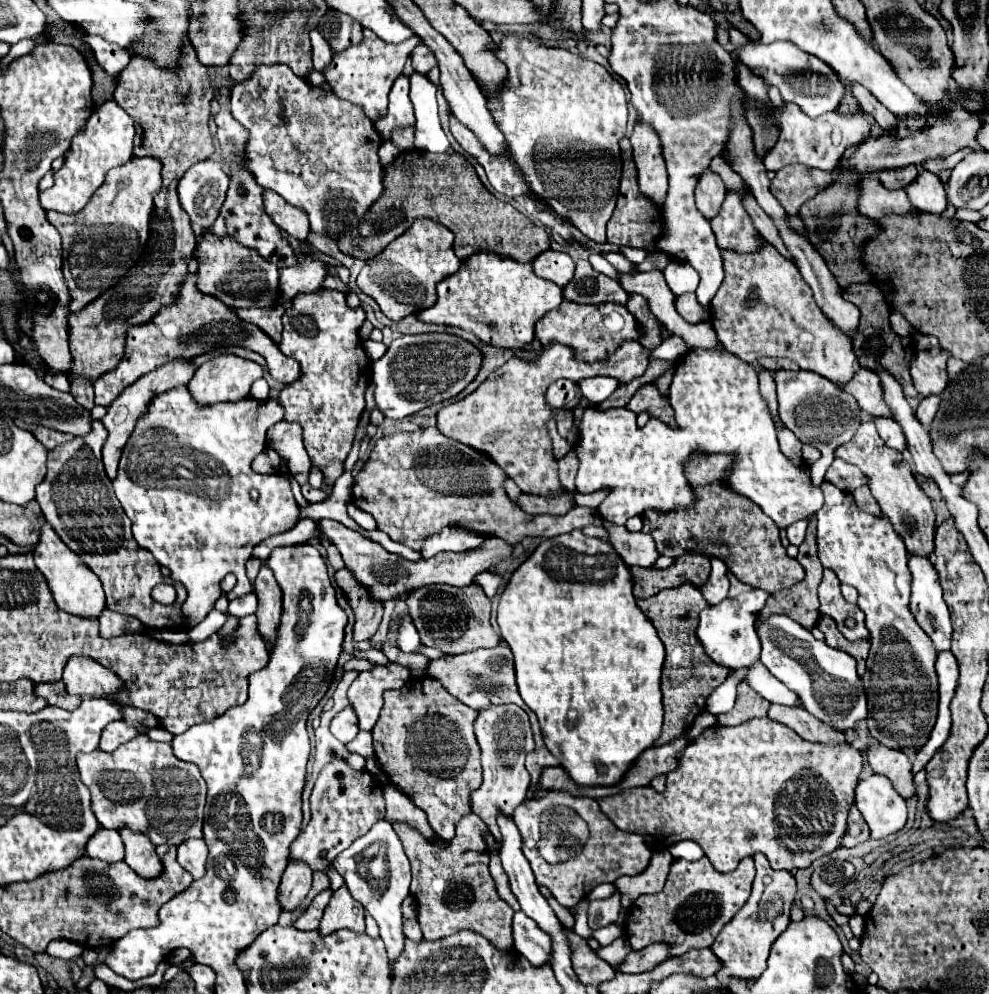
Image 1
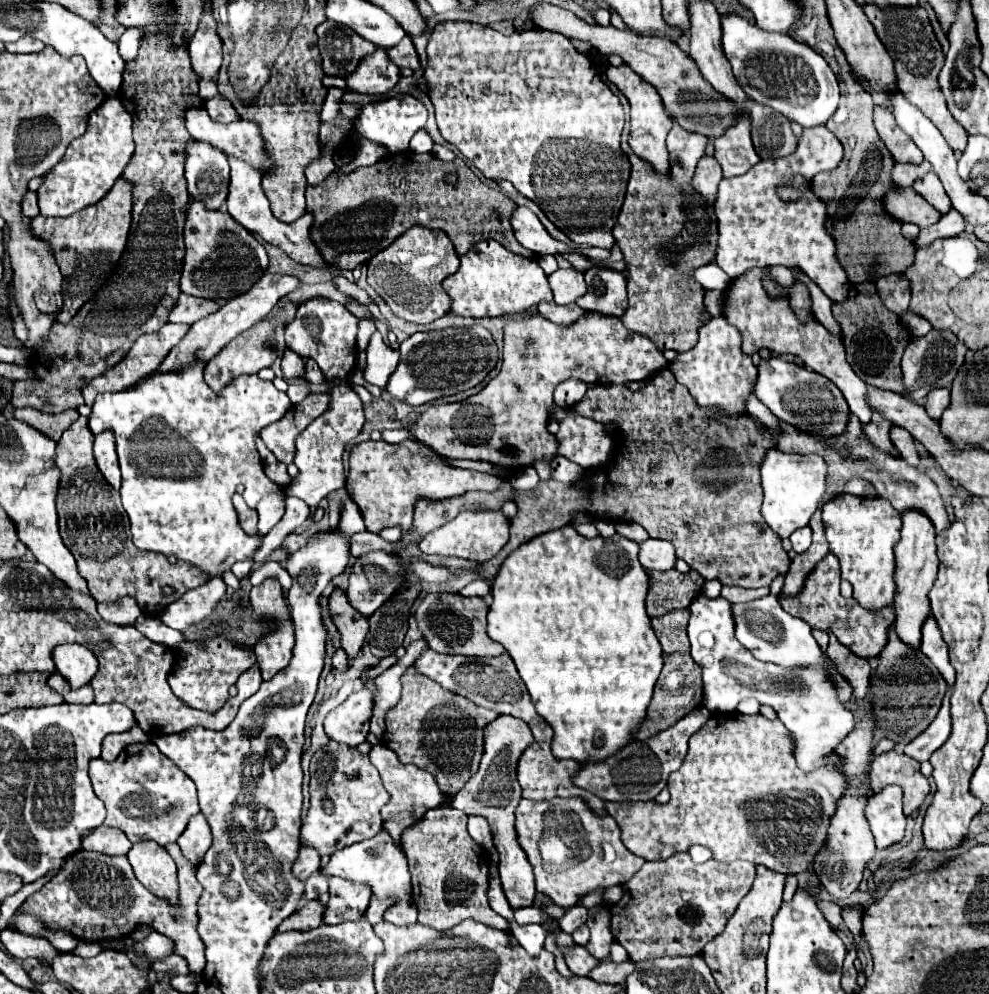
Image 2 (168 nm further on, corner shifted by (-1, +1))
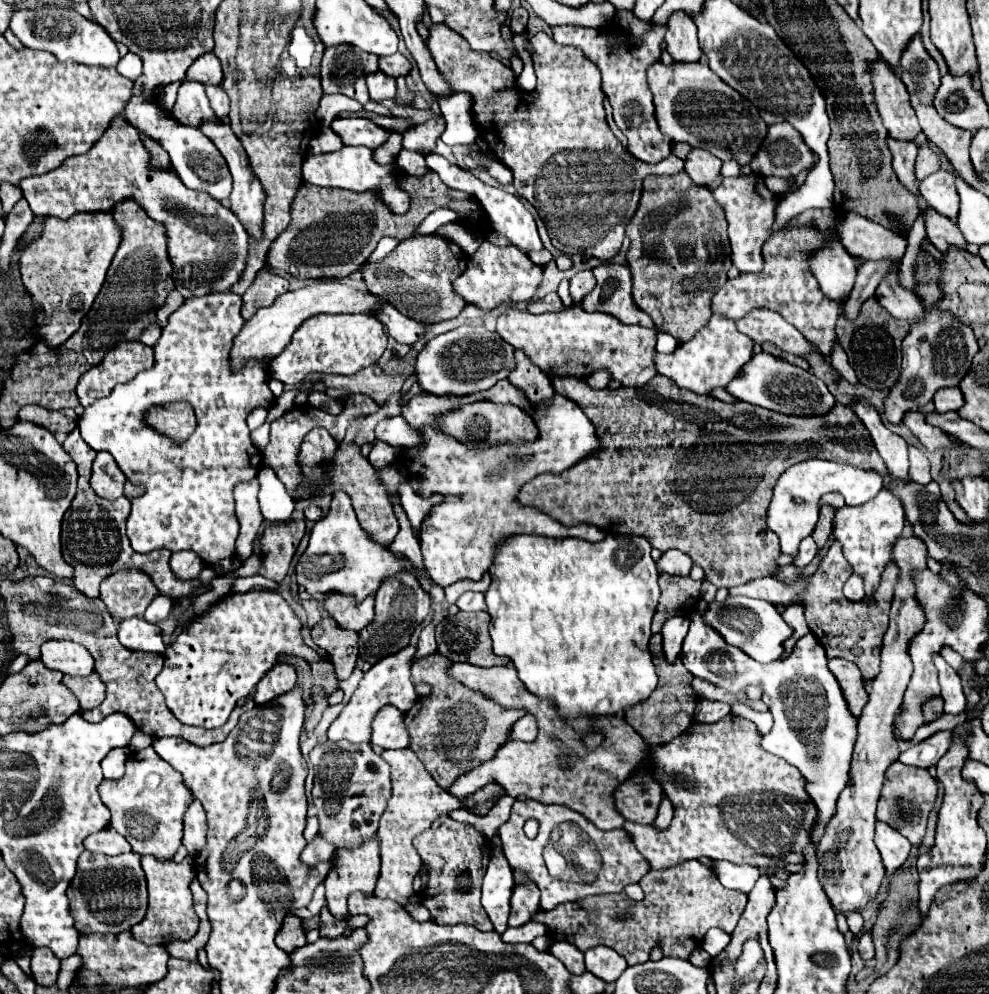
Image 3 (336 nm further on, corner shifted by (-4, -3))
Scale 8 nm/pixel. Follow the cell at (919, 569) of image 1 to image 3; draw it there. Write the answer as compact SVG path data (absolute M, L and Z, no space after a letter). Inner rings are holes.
M935 656L935 666L939 670L939 684L941 684L941 696L945 700L945 712L947 714L965 712L967 698L965 698L959 674L943 660L943 656Z

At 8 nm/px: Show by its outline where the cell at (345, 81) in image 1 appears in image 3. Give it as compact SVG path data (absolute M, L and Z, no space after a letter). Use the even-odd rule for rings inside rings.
M383 72L369 74L369 78L367 78L367 88L369 88L371 100L377 100L377 102L379 102L379 100L385 100L385 98L393 98L395 92L397 92L395 78L385 76Z

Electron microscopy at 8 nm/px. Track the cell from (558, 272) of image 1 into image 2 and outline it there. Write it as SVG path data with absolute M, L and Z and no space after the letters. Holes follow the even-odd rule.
M558 268L548 276L548 282L554 292L556 304L570 304L586 292L586 282L582 272L574 268Z

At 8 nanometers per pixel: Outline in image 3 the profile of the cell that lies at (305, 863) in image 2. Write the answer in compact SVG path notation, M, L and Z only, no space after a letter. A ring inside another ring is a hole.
M317 834L315 840L309 842L309 844L303 848L301 860L303 860L305 864L315 866L315 864L319 864L319 862L329 862L331 856L333 856L333 852L335 852L333 844L327 844L327 840L325 840L321 834Z

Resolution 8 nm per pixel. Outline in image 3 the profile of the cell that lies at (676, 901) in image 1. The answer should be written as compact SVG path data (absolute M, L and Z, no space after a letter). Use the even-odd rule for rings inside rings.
M687 860L665 872L649 870L639 886L645 892L641 902L631 900L625 892L587 896L585 900L561 904L549 912L537 912L531 920L545 924L553 940L565 940L581 952L593 946L609 946L633 966L647 962L651 948L657 944L663 944L665 956L687 958L701 944L709 928L719 926L725 932L733 932L747 906L743 892L723 888L717 874L697 860Z

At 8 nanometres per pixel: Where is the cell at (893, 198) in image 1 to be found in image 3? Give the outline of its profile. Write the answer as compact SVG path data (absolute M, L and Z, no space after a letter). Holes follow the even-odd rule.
M927 208L925 212L925 226L927 226L927 238L939 252L949 252L951 246L967 250L965 238L961 236L961 230L957 224L953 224L947 216L941 216L933 208Z

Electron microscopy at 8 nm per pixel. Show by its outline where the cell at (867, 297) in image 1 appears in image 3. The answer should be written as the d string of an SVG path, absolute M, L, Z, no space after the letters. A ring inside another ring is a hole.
M871 298L863 304L861 314L855 322L847 322L843 316L837 320L837 338L843 346L843 350L849 356L849 364L857 372L857 378L861 384L869 388L879 388L879 390L889 390L895 386L899 378L899 368L901 368L901 342L909 330L907 320L897 320L881 308L881 304Z

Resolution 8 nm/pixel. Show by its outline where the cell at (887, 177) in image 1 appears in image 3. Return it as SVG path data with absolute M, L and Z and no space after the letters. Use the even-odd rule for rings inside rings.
M919 146L917 164L915 164L915 174L917 174L917 180L921 182L923 178L927 178L929 174L937 172L939 168L941 168L941 162L937 160L937 156L933 156L933 152L929 152L929 148Z

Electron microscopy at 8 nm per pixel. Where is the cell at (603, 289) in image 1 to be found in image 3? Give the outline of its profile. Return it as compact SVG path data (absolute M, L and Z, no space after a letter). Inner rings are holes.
M601 264L593 268L597 286L581 306L587 312L605 312L621 320L623 324L639 324L645 328L655 328L653 320L635 306L631 296L631 272L625 264Z

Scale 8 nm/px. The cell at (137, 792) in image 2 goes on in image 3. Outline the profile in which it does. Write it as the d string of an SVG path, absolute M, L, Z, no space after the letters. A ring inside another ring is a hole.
M153 748L133 752L127 760L125 776L117 782L103 780L99 794L111 808L111 826L127 838L133 852L151 854L157 860L173 860L183 840L183 814L193 794L181 782L181 774L161 760Z

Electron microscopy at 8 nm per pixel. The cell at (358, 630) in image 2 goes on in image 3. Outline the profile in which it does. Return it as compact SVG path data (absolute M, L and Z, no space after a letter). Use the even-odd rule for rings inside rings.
M325 616L317 626L311 628L313 642L325 650L325 656L335 666L339 680L349 678L355 668L357 636L357 632L341 630L329 616Z

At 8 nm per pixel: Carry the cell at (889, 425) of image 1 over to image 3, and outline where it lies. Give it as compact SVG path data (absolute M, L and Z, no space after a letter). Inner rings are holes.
M909 446L909 462L911 462L909 474L917 484L929 484L933 480L929 474L929 460L925 458L925 454L919 448Z

